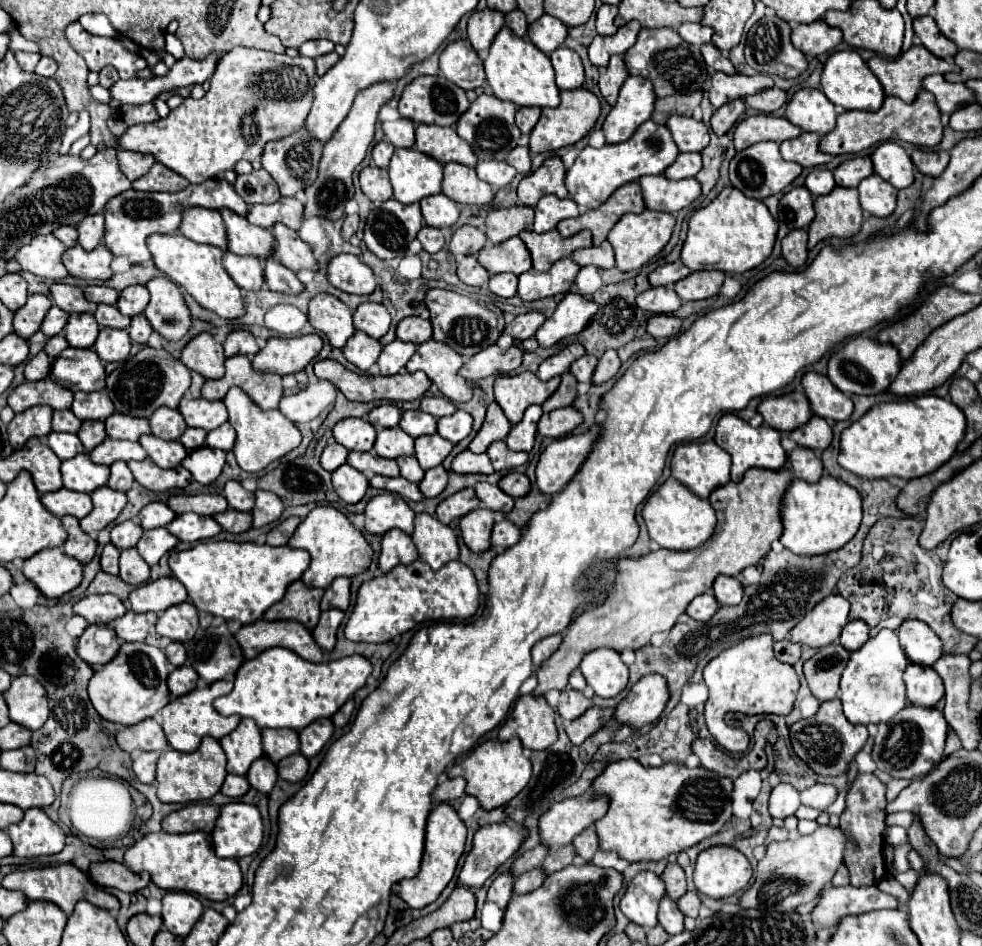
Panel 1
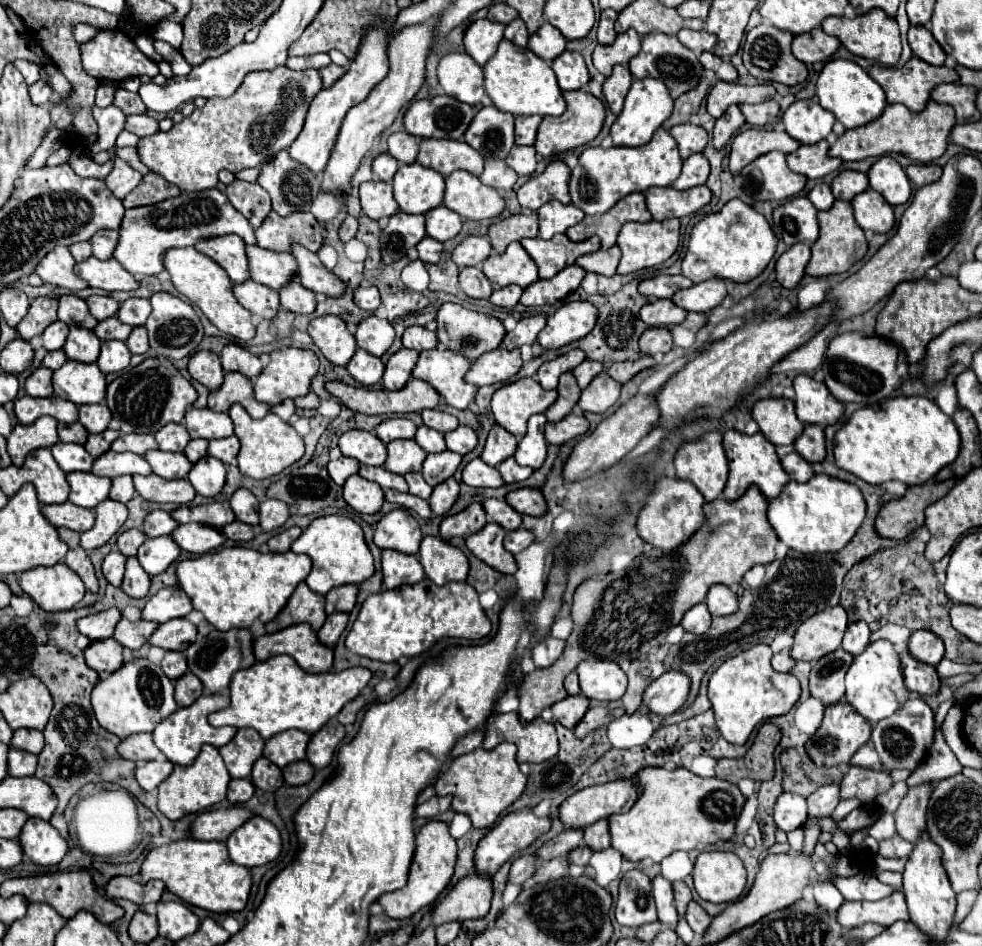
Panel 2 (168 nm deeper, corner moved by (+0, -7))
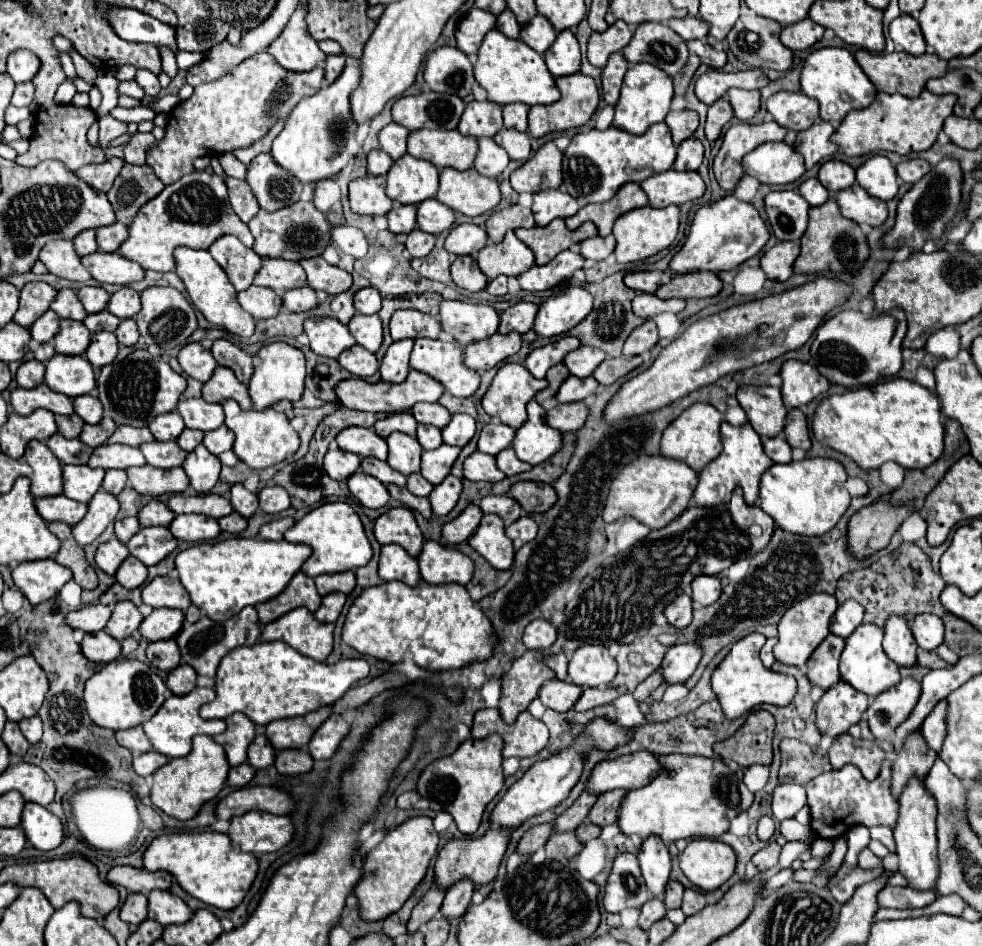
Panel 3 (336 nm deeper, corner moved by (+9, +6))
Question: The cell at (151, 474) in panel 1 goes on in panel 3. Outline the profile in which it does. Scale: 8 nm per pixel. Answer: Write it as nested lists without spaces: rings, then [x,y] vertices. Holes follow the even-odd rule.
[[[139,466],[127,470],[129,484],[139,494],[145,496],[159,496],[159,494],[181,494],[189,486],[189,478],[183,472],[183,468],[169,468],[159,470],[155,466]]]

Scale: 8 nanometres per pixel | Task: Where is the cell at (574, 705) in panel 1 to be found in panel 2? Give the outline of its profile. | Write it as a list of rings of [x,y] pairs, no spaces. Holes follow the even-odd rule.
[[[582,695],[566,697],[554,703],[550,709],[560,725],[564,725],[566,729],[574,729],[578,721],[584,717],[584,713],[588,711],[588,697],[582,697]]]

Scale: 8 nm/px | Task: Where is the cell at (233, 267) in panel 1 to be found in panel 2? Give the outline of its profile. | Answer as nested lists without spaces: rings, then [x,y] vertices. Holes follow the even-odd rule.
[[[246,281],[246,285],[234,285],[234,295],[242,307],[246,307],[256,319],[274,319],[280,311],[280,297],[266,285]]]

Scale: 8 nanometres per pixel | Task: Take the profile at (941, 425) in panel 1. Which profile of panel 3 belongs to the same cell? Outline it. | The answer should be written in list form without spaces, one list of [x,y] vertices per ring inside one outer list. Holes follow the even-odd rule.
[[[903,378],[883,380],[823,398],[813,418],[815,438],[849,456],[865,470],[881,468],[885,462],[897,462],[907,470],[925,468],[941,456],[943,432],[945,426],[941,424],[941,404],[937,396],[921,384]]]

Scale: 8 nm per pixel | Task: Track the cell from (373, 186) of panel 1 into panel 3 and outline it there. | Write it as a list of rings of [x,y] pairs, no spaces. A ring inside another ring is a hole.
[[[367,174],[349,184],[349,202],[355,214],[387,214],[393,206],[393,200],[385,194],[385,176]]]

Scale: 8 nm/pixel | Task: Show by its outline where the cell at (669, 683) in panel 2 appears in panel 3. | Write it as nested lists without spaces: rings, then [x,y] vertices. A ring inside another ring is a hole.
[[[697,644],[671,646],[661,664],[665,684],[683,684],[695,672],[699,660],[701,660],[701,648]]]

